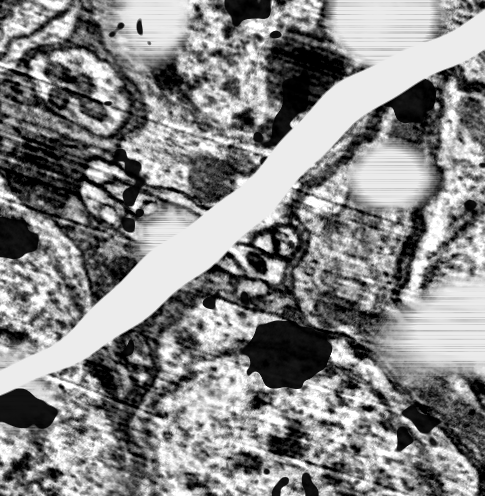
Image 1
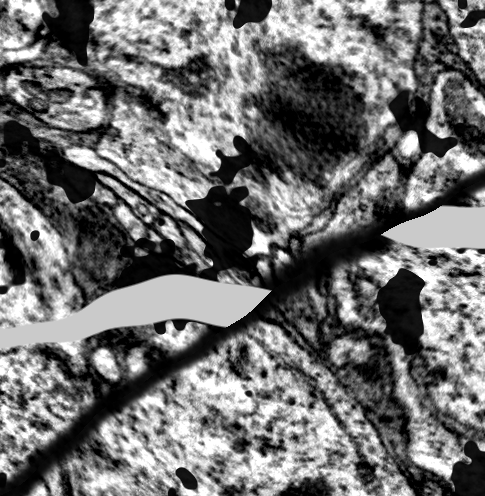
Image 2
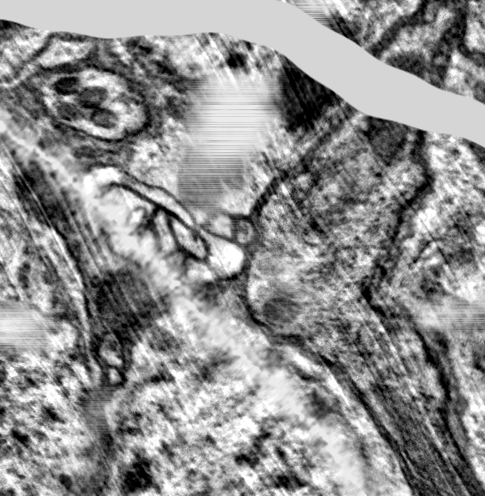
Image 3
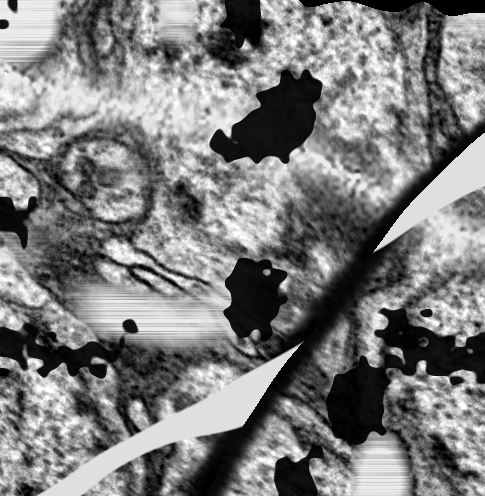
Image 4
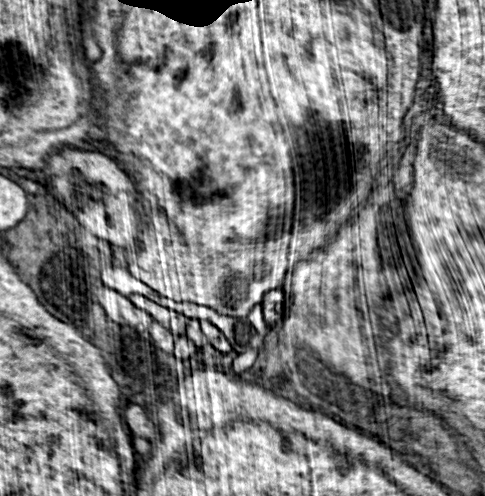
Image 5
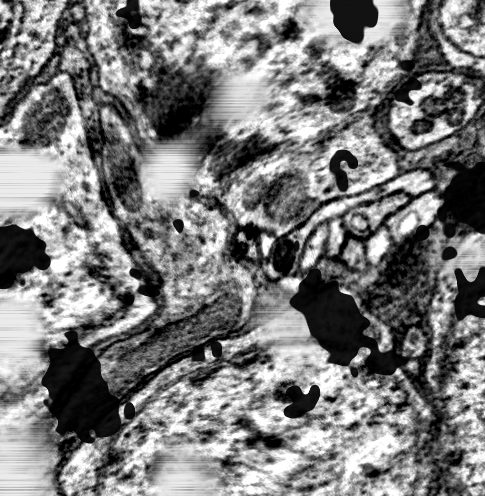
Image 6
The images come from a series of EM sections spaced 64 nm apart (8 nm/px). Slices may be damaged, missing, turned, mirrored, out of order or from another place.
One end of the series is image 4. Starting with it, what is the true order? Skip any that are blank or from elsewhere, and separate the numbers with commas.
4, 2, 5, 6, 1, 3

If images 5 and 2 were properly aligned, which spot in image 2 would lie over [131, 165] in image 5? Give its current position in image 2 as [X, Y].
[109, 67]

